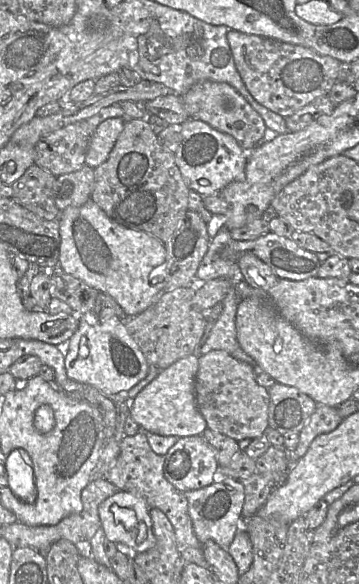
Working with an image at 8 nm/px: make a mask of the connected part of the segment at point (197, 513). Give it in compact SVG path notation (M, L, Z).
M217 469L217 472L215 474L215 481L211 485L197 490L190 490L184 492L184 494L188 500L188 509L190 518L192 520L193 531L198 541L201 544L204 544L207 541L214 541L225 551L228 551L231 543L235 538L236 533L239 529L242 529L242 508L244 505L245 494L244 487L241 482L238 479L218 474Z

